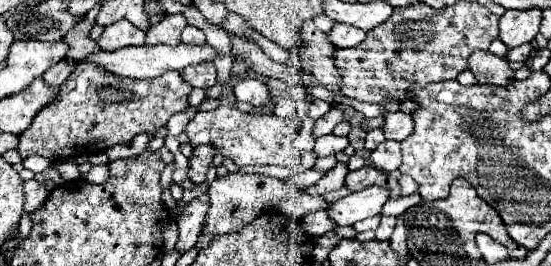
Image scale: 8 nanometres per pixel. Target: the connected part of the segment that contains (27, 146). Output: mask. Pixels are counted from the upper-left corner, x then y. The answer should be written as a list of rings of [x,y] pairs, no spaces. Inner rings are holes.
[[[79,62],[73,74],[61,86],[57,104],[43,108],[35,116],[31,128],[19,136],[17,152],[23,160],[29,156],[43,156],[49,162],[57,162],[71,156],[89,156],[95,152],[103,152],[115,144],[127,144],[141,132],[155,132],[157,128],[165,126],[175,112],[185,110],[189,106],[189,92],[191,88],[181,80],[181,72],[167,72],[153,80],[121,80],[121,76],[109,76],[107,72],[101,72],[95,64]]]

